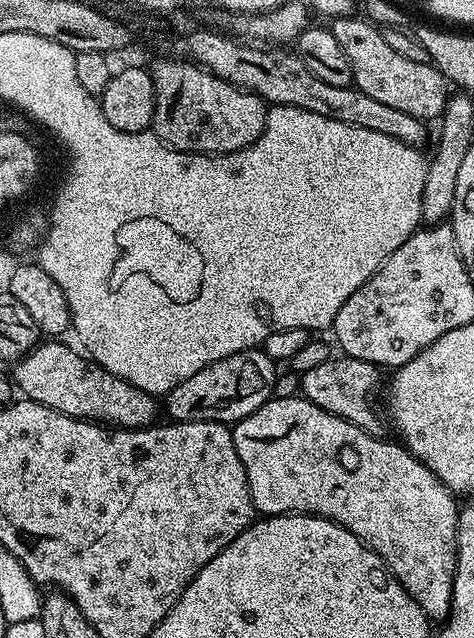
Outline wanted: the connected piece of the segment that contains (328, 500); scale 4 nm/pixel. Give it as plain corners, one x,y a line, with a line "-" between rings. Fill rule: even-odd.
277,395
275,398
267,400
258,410
254,410
254,414
237,420
235,424
231,425
234,450
238,450
238,458
242,458
242,466
246,470
253,509
264,516
303,514
305,516
321,516
327,520
333,520
336,524
340,524
346,530
350,530
350,534
354,534
359,538
367,548
374,550
374,554
378,554
378,558
382,558
384,567
408,591
410,598
414,598
414,602
418,602
421,610
428,615
429,621
443,622
447,620
448,611
452,605
452,595
454,594
456,517
458,515
457,497
418,457
413,456
403,444
399,442
391,444
388,440
379,440
381,438
379,435
364,432
358,426
351,424
349,420
343,420
326,410
322,410
318,406
314,406
314,402
304,399
303,395
295,395

